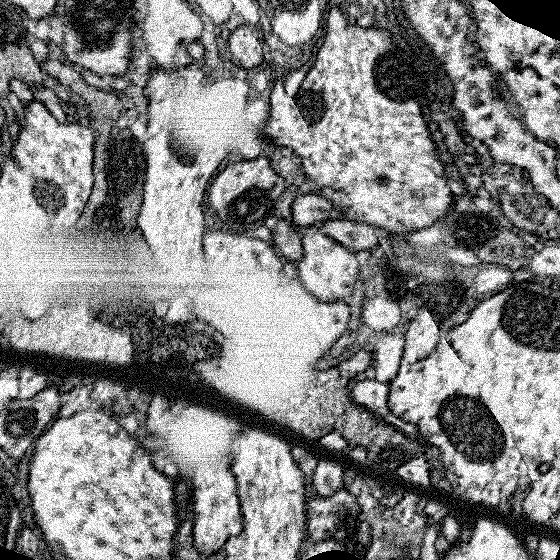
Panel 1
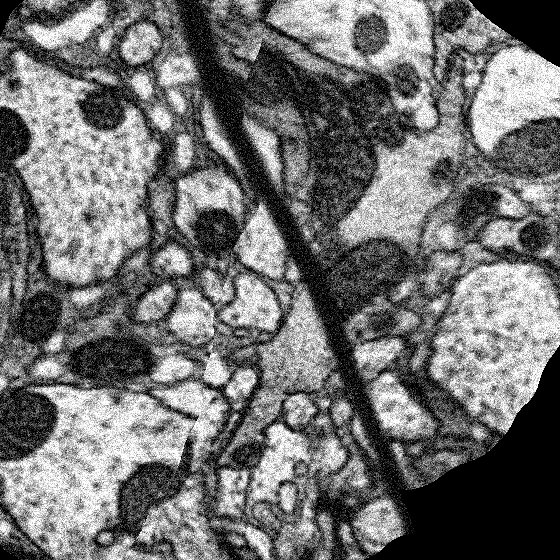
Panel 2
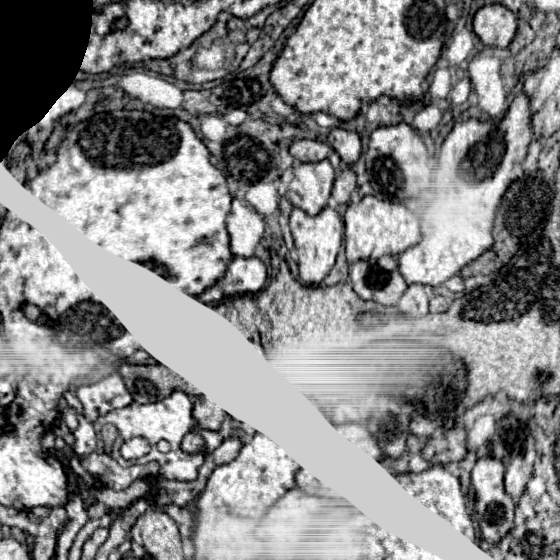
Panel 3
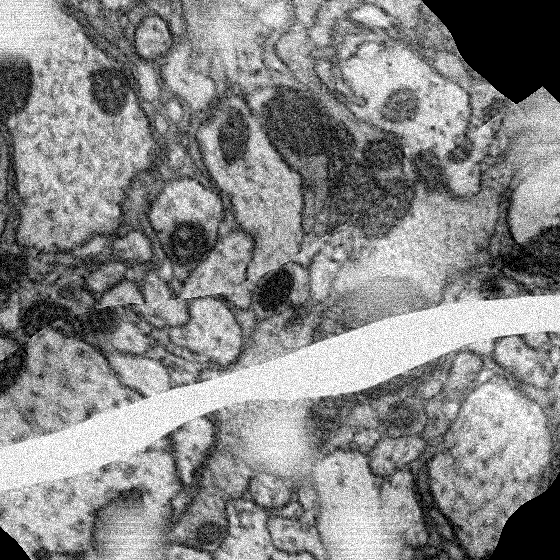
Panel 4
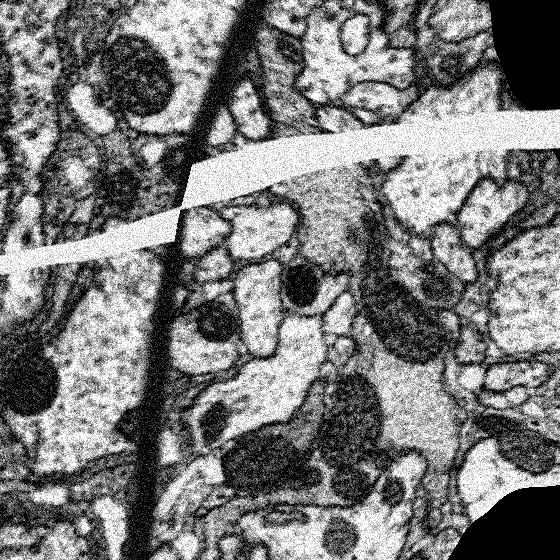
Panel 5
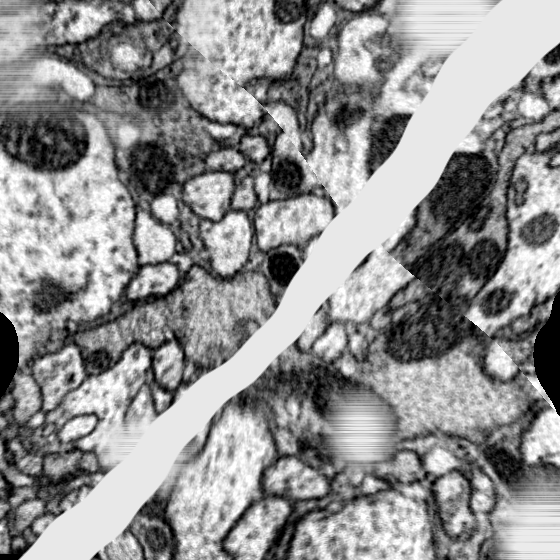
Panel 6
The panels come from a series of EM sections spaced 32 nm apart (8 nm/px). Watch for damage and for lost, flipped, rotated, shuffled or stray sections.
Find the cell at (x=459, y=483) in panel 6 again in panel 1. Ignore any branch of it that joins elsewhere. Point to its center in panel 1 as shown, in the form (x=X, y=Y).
(x=15, y=429)

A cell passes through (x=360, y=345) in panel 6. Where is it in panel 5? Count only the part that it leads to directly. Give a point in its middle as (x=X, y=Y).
(x=345, y=347)

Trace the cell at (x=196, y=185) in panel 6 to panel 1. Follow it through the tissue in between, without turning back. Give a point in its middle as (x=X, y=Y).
(x=328, y=270)

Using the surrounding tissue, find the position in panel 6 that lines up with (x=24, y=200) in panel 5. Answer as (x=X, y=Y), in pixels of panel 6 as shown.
(x=138, y=2)

